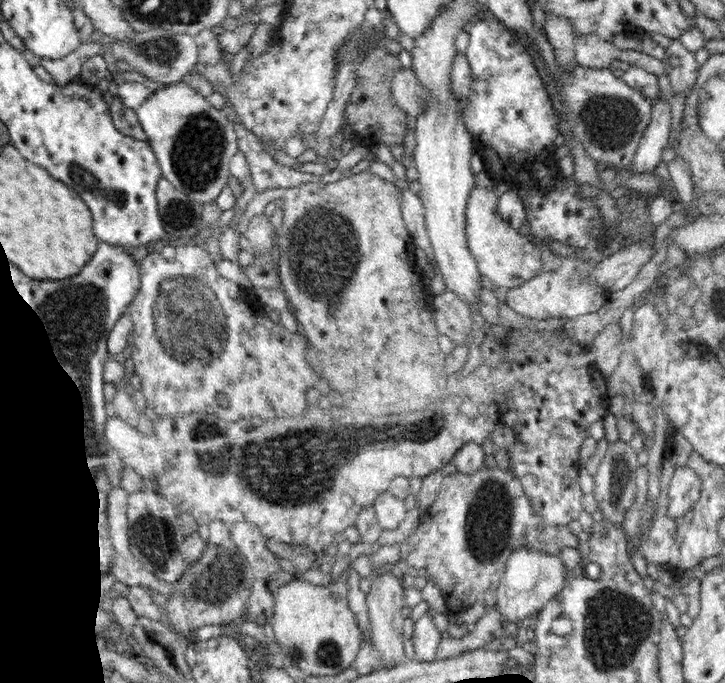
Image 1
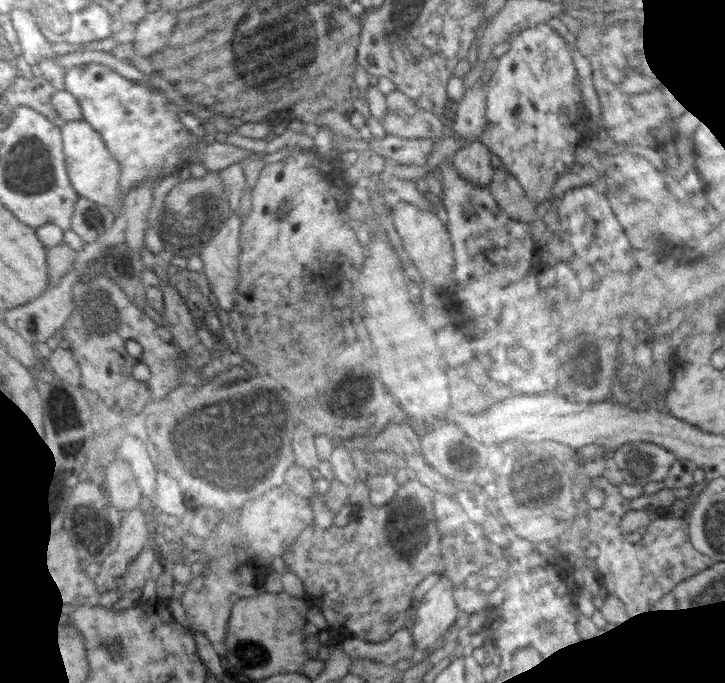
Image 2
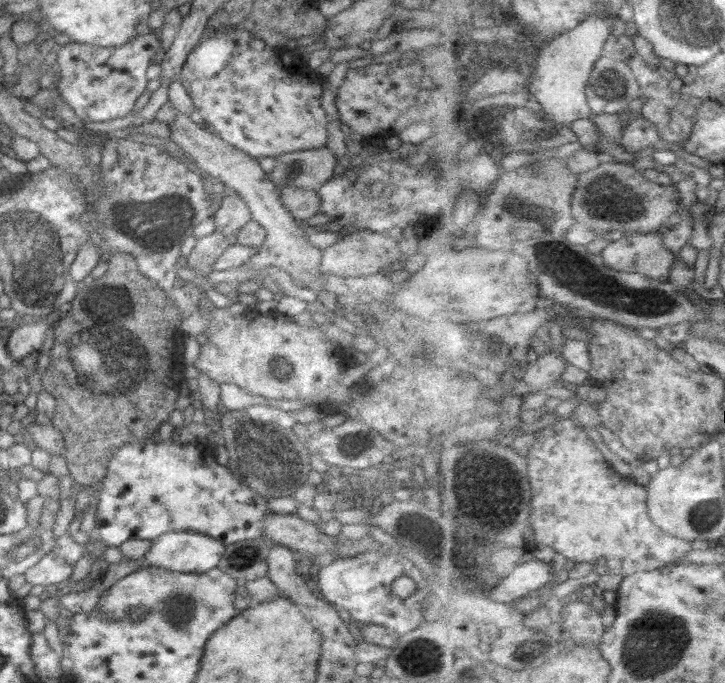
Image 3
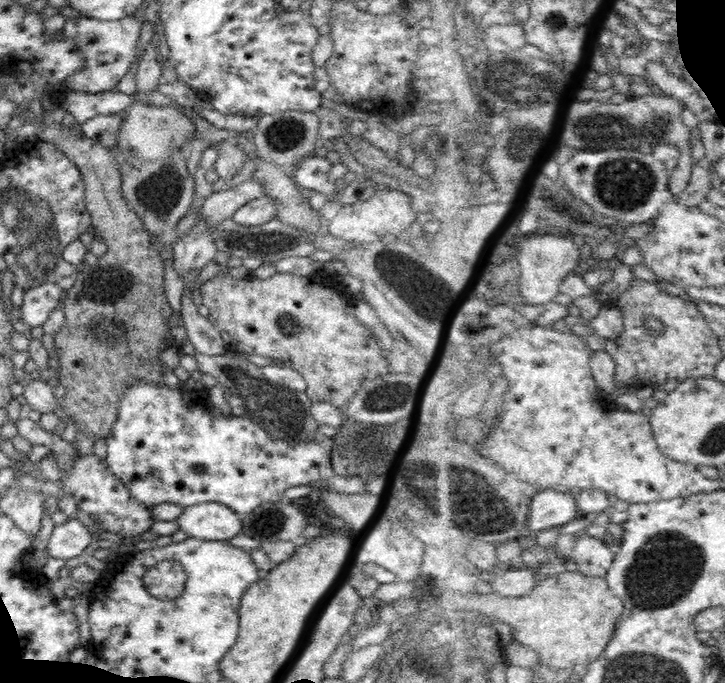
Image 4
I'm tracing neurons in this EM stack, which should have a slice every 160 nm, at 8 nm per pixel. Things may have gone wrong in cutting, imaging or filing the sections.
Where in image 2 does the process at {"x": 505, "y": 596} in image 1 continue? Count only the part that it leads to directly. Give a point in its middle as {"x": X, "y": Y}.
{"x": 433, "y": 617}

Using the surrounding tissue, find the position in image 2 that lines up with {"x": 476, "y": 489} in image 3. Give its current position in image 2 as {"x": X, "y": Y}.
{"x": 233, "y": 421}

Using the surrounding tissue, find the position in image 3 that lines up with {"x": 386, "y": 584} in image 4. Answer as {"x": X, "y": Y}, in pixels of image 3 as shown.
{"x": 386, "y": 644}

